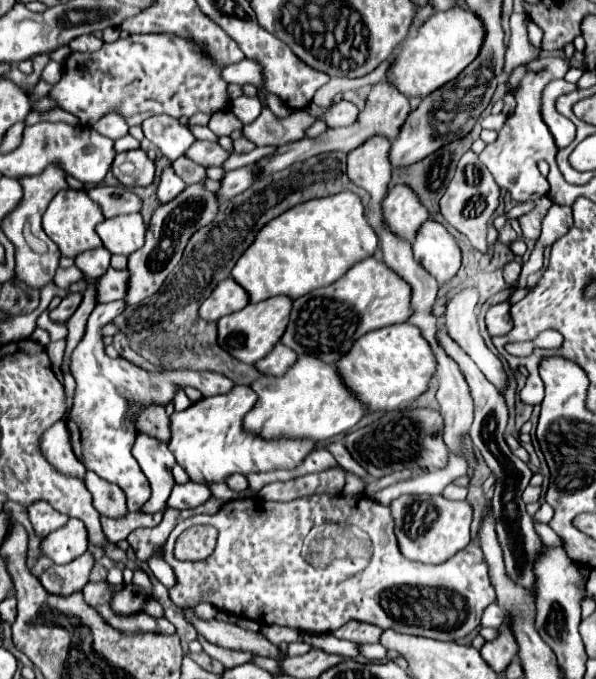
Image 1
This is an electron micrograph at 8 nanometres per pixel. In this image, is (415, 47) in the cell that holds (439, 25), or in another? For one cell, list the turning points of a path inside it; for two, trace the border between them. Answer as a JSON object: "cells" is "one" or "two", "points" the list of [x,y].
{"cells":"one","points":[[433,43]]}

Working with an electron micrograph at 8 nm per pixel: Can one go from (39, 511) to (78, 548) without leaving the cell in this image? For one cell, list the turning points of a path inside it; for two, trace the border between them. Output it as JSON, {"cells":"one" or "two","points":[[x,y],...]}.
{"cells":"two","points":[[43,538],[48,536],[48,534],[55,532],[56,530],[58,530],[58,528],[63,528],[71,519]]}

